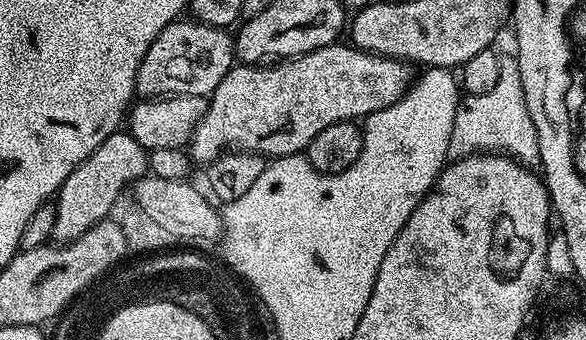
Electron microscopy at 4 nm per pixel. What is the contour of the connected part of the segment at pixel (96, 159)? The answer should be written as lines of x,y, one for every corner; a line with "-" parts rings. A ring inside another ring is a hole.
130,132
110,134
103,143
61,184
57,197
54,199
57,220
53,224
52,239
56,243
72,242
85,232
89,232
99,222
108,217
111,205
119,198
123,189
144,177
149,170
149,152

